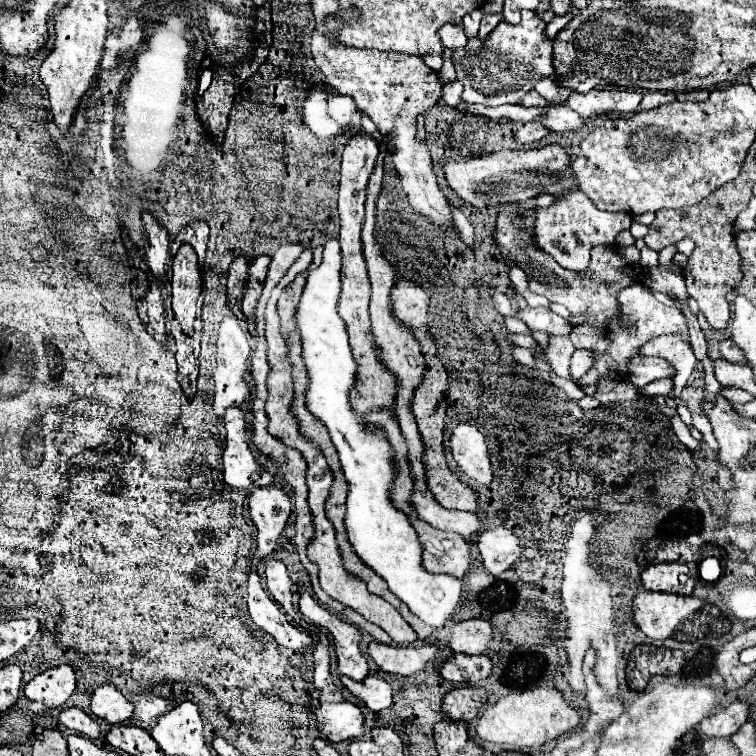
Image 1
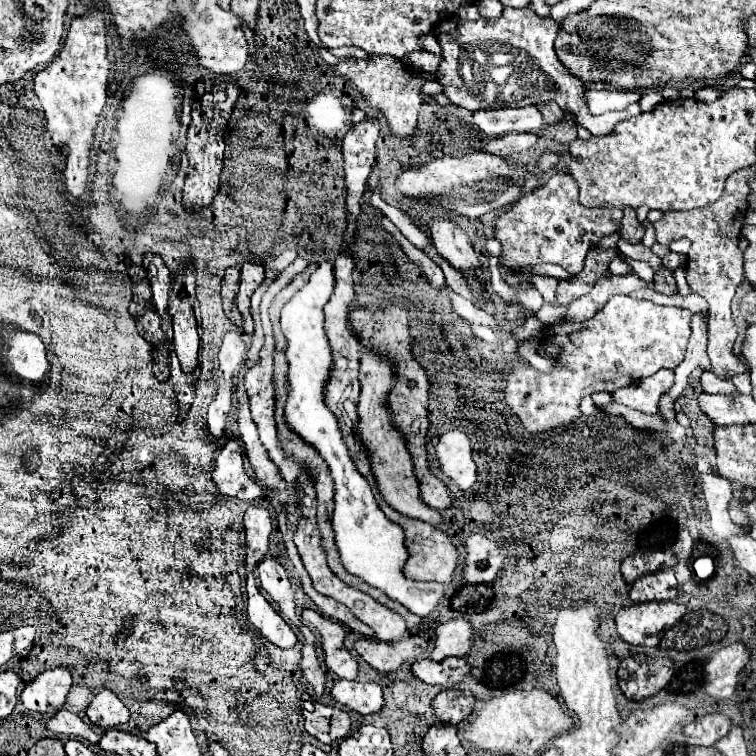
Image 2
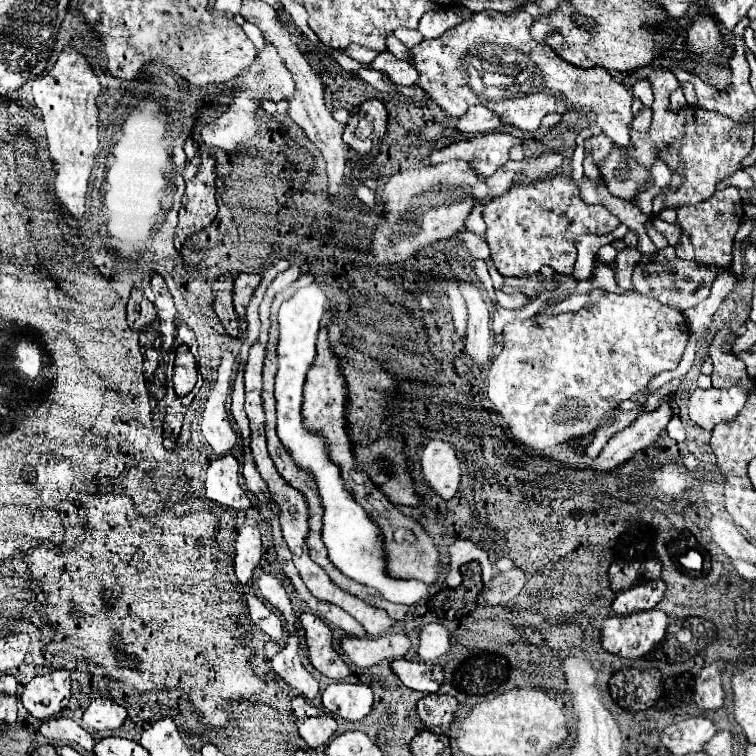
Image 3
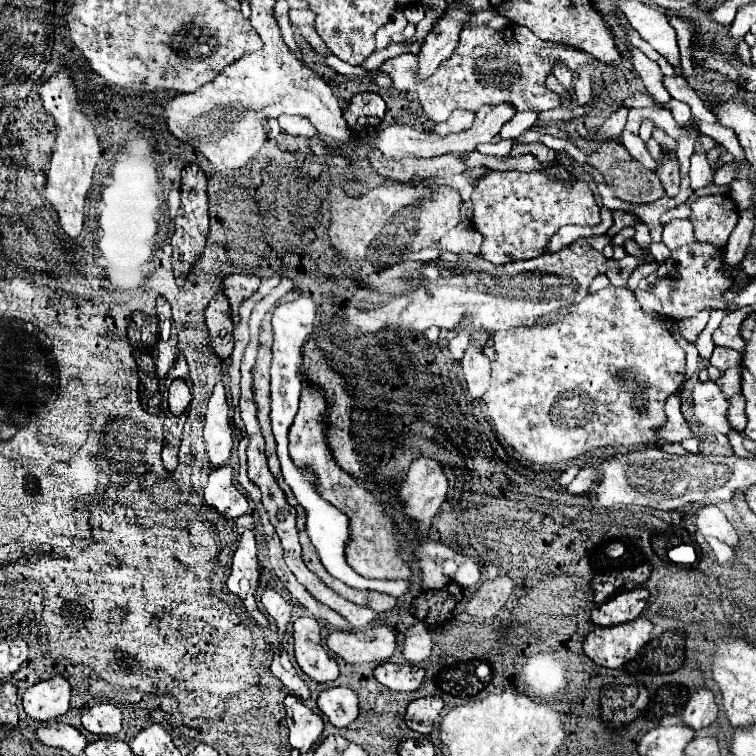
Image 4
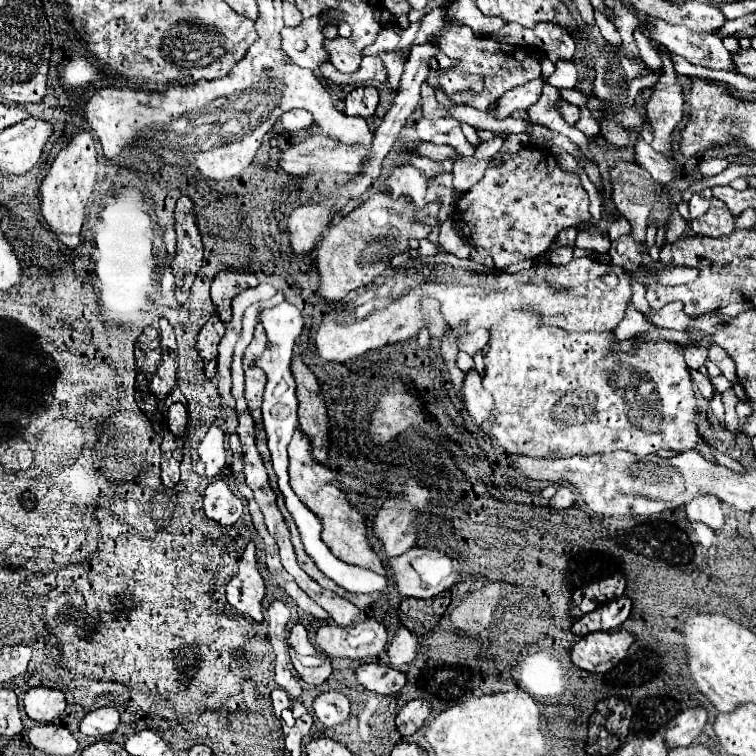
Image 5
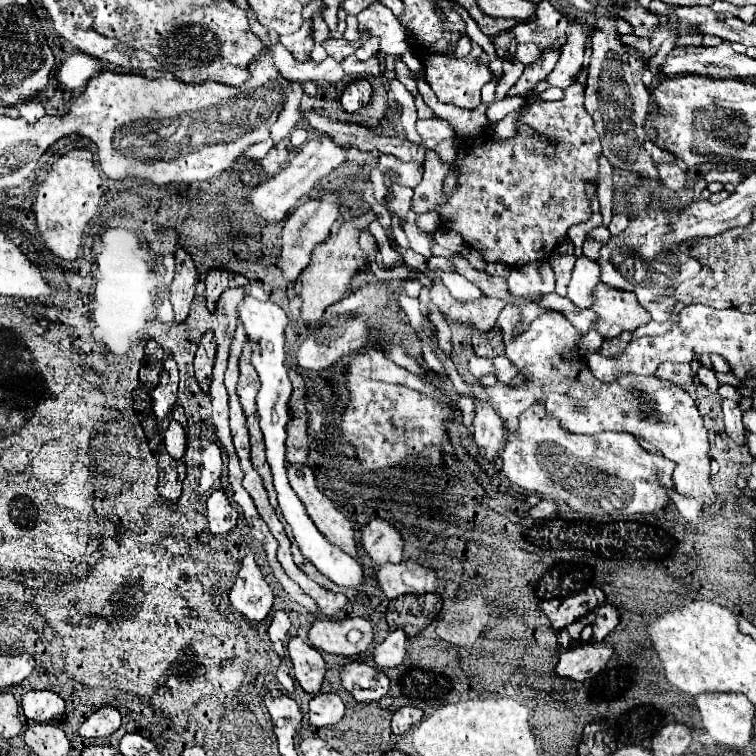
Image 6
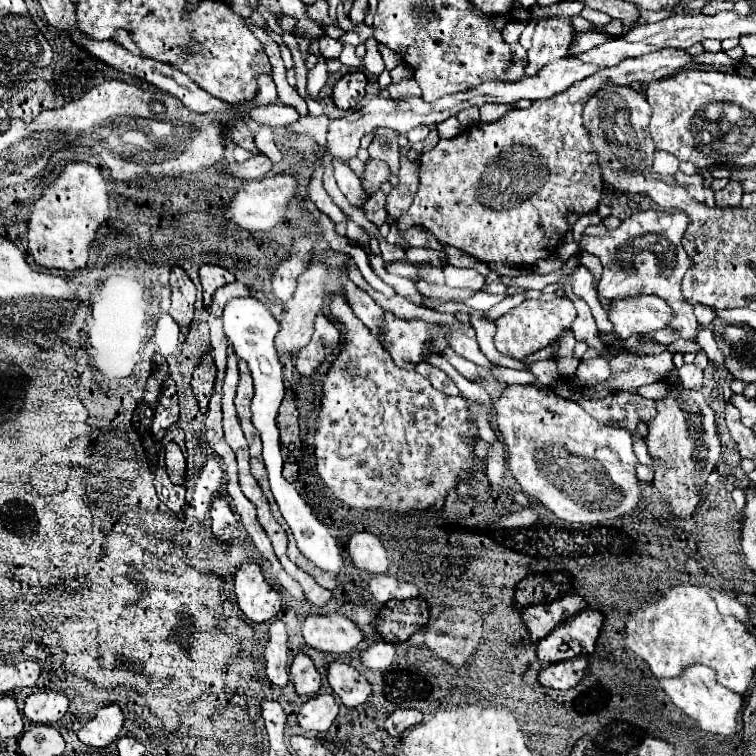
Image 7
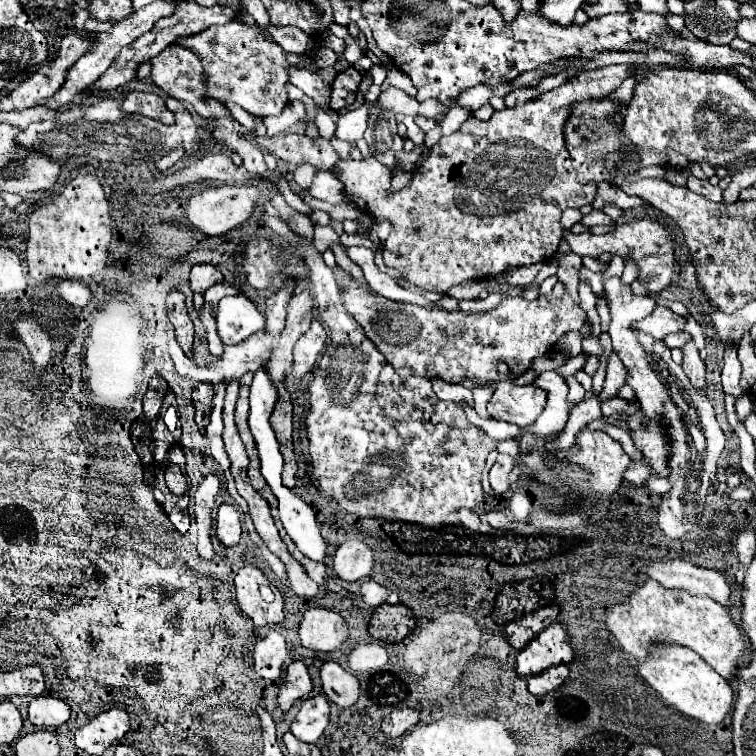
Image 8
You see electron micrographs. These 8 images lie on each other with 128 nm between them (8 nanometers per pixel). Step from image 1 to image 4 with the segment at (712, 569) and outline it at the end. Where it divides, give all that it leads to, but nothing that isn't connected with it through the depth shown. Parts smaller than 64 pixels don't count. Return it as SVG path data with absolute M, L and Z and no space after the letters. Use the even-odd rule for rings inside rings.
M688 544L674 546L674 548L668 552L668 558L670 558L674 564L682 564L682 566L692 566L692 564L696 564L696 552L694 552L694 548L688 546Z

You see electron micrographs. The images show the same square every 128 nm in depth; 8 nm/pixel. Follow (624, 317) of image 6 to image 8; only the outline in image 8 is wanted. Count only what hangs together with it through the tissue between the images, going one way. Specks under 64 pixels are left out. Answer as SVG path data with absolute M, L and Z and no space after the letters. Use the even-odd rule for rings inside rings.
M658 306L654 308L652 316L646 316L644 320L640 320L640 324L636 324L636 328L644 330L646 334L650 334L652 338L658 338L658 340L664 340L668 334L674 334L674 332L682 332L682 326L684 326L684 318L674 314L672 310L668 310L666 306Z

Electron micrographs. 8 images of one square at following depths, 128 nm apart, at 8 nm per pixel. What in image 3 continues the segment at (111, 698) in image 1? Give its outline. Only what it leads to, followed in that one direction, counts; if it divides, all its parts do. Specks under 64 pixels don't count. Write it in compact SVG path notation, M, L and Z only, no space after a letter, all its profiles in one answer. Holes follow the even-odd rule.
M96 698L84 712L82 722L94 730L118 730L124 724L126 710L108 698Z

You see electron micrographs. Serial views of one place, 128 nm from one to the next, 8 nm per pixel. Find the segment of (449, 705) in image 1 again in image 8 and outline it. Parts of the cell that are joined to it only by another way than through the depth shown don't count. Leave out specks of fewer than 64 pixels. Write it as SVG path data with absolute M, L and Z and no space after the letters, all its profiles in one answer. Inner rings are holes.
M400 708L392 710L384 720L382 720L382 732L388 738L398 738L412 726L416 726L420 720L420 712L414 708Z

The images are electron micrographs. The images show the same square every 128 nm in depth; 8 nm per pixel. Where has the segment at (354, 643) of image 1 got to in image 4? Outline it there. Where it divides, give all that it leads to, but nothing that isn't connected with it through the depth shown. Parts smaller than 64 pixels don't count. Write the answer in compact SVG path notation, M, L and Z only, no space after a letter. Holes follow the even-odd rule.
M298 618L292 624L294 656L300 670L316 682L330 682L340 676L336 660L324 648L320 626L314 618Z

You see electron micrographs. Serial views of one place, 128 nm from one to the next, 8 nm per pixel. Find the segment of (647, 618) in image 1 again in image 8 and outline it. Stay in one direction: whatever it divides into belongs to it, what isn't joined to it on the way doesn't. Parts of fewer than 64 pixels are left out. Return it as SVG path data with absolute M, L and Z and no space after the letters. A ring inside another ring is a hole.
M552 666L536 676L528 678L528 692L534 696L542 696L552 692L554 688L558 688L568 676L568 668L566 666Z

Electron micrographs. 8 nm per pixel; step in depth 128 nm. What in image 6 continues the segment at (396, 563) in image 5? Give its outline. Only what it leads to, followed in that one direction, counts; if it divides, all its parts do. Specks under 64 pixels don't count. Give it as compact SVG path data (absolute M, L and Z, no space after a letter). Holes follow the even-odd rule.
M416 562L384 564L376 572L376 582L388 600L402 594L428 594L438 586L438 574Z

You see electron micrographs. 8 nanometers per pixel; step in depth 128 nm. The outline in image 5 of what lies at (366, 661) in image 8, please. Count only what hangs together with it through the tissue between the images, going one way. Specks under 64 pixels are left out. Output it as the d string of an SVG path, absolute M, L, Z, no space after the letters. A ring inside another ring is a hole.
M400 626L388 644L390 666L398 668L412 662L416 658L416 652L418 652L418 638L412 632L408 632L408 628Z

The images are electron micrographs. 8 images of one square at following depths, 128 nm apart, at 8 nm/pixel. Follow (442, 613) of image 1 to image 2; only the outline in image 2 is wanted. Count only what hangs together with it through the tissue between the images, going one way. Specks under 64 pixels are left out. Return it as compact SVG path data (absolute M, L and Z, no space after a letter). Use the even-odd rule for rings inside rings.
M322 262L310 276L310 282L304 288L300 288L282 308L280 324L282 334L286 338L288 360L288 400L284 404L284 422L328 464L328 470L334 480L334 514L330 522L334 528L334 540L344 568L350 574L364 580L366 584L382 590L388 598L400 602L410 612L418 614L420 618L426 618L444 598L446 586L436 582L416 582L402 574L404 560L408 558L408 550L404 548L404 532L398 524L392 524L384 516L384 512L380 512L372 496L372 490L368 488L368 482L364 480L364 476L356 472L356 464L348 456L348 448L344 448L336 416L332 416L332 412L324 408L324 380L328 380L332 364L328 338L324 336L324 302L330 300L334 284L334 266L330 262Z

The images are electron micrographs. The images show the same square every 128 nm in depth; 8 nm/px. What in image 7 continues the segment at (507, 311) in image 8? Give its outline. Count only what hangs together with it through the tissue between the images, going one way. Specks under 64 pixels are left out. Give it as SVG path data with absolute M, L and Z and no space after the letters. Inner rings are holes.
M554 298L554 300L524 300L520 306L508 310L496 320L496 334L494 334L494 346L498 352L524 360L526 356L550 346L564 330L572 326L576 318L576 308L566 298ZM384 312L384 324L380 326L380 338L384 338L384 348L388 350L388 354L392 356L394 364L398 368L406 368L406 370L414 370L416 364L424 362L422 350L426 348L426 344L430 342L438 354L444 354L446 348L450 348L448 344L448 326L442 324L432 324L432 322L424 322L424 320L402 320L398 316L394 316L392 312Z

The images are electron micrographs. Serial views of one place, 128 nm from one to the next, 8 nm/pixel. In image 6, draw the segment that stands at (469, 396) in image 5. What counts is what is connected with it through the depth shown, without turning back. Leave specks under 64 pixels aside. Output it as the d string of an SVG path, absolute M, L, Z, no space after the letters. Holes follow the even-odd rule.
M476 402L476 418L474 418L474 442L486 452L486 458L494 462L498 458L498 450L504 444L504 424L500 416L486 402Z

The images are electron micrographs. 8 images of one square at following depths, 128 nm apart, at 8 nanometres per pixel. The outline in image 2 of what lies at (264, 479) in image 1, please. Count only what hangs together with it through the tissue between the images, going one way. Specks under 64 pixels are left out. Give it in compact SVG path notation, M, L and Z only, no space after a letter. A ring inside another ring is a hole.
M228 440L220 450L214 462L212 482L220 494L244 502L254 502L262 494L262 488L246 476L246 470L242 466L242 448L234 440Z

